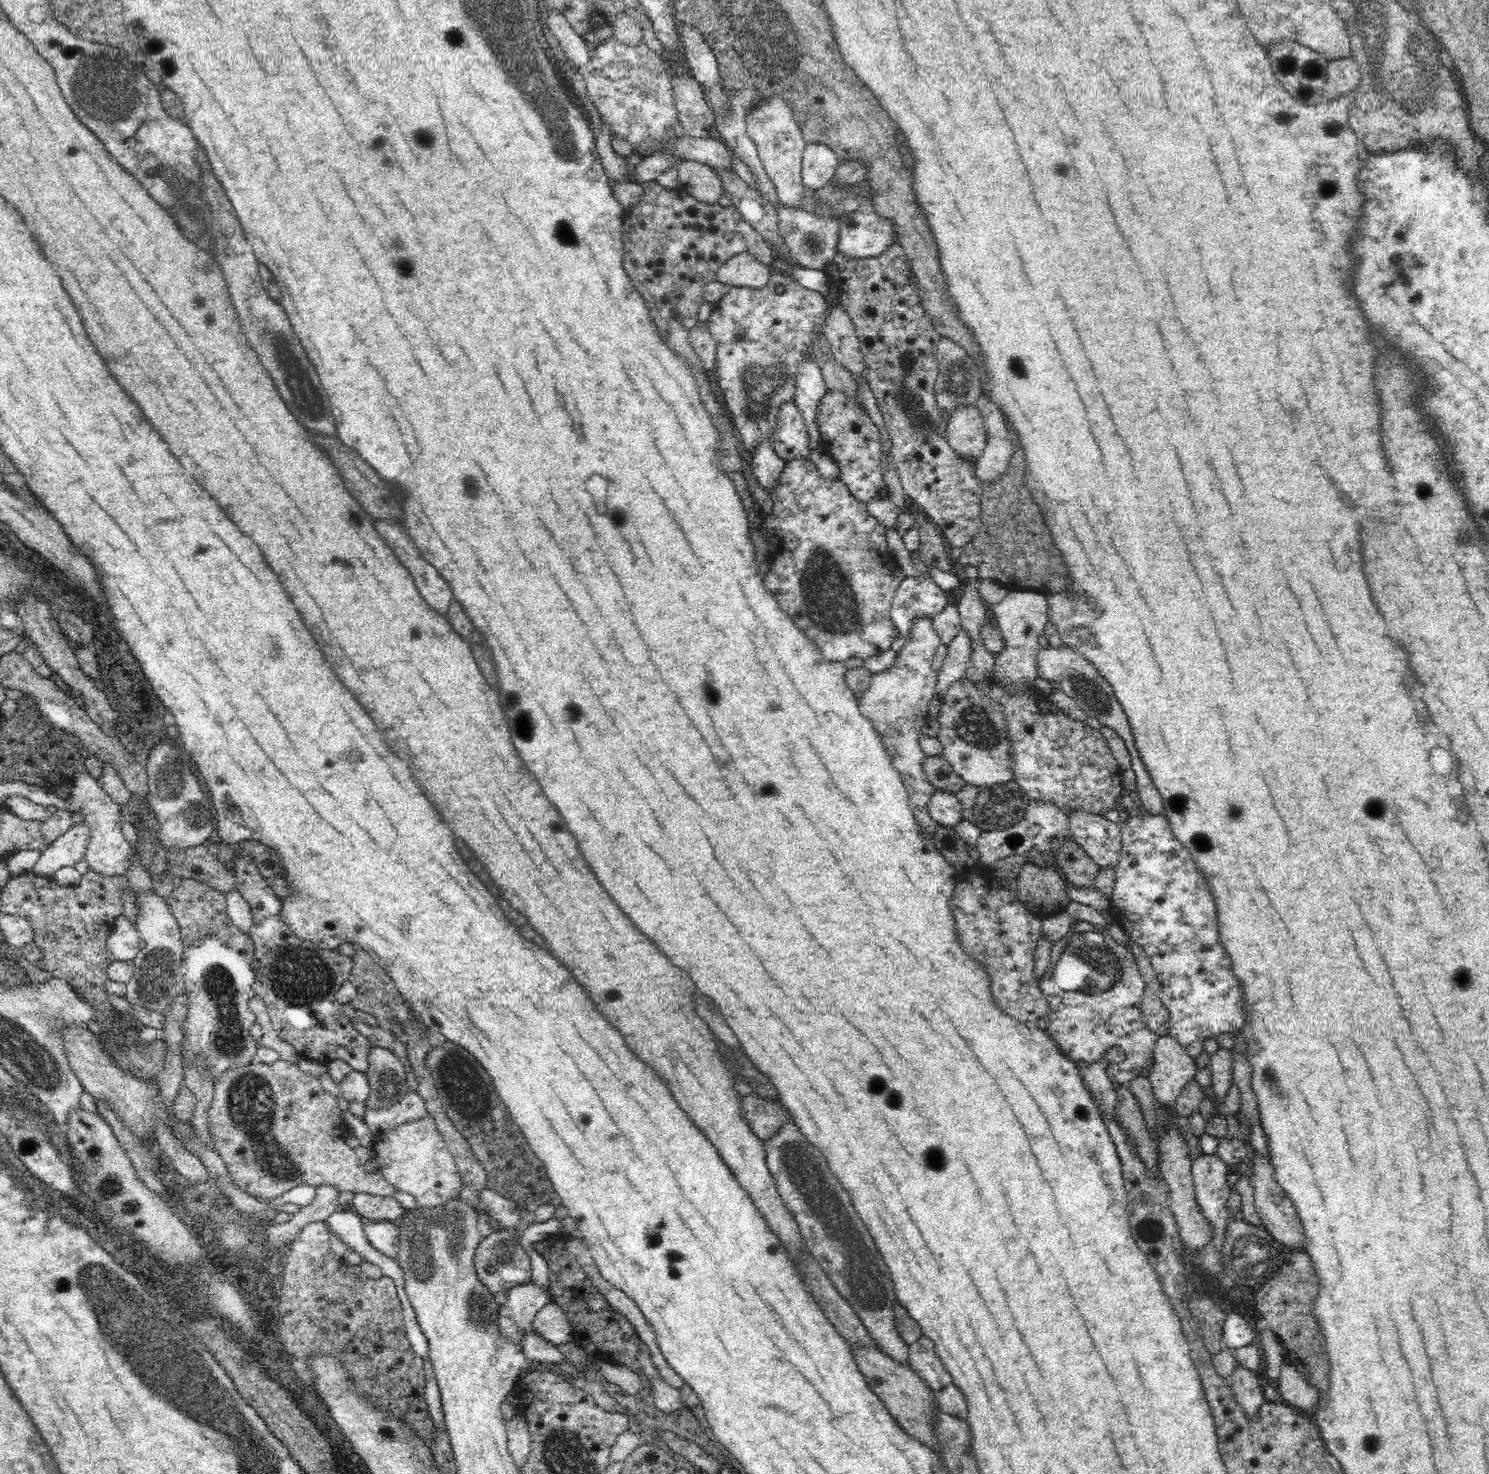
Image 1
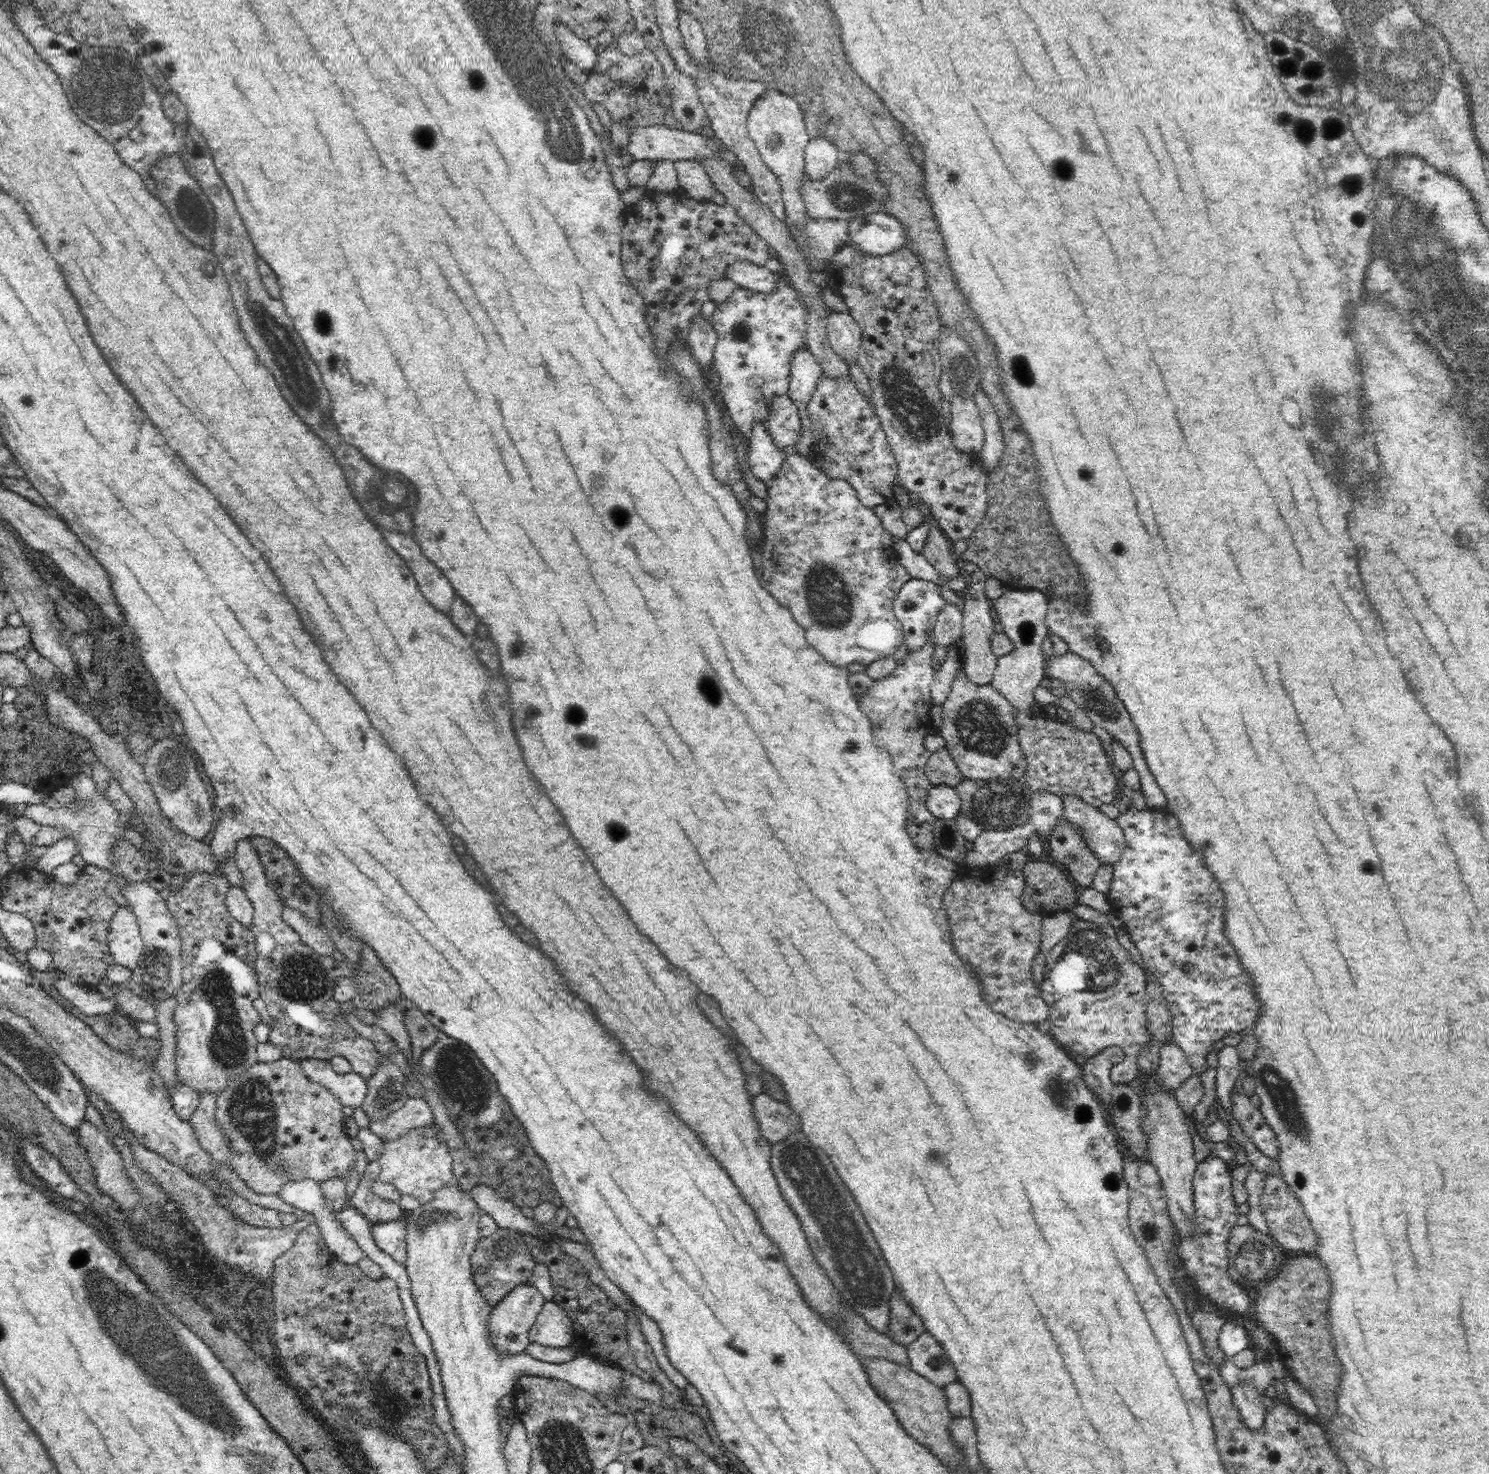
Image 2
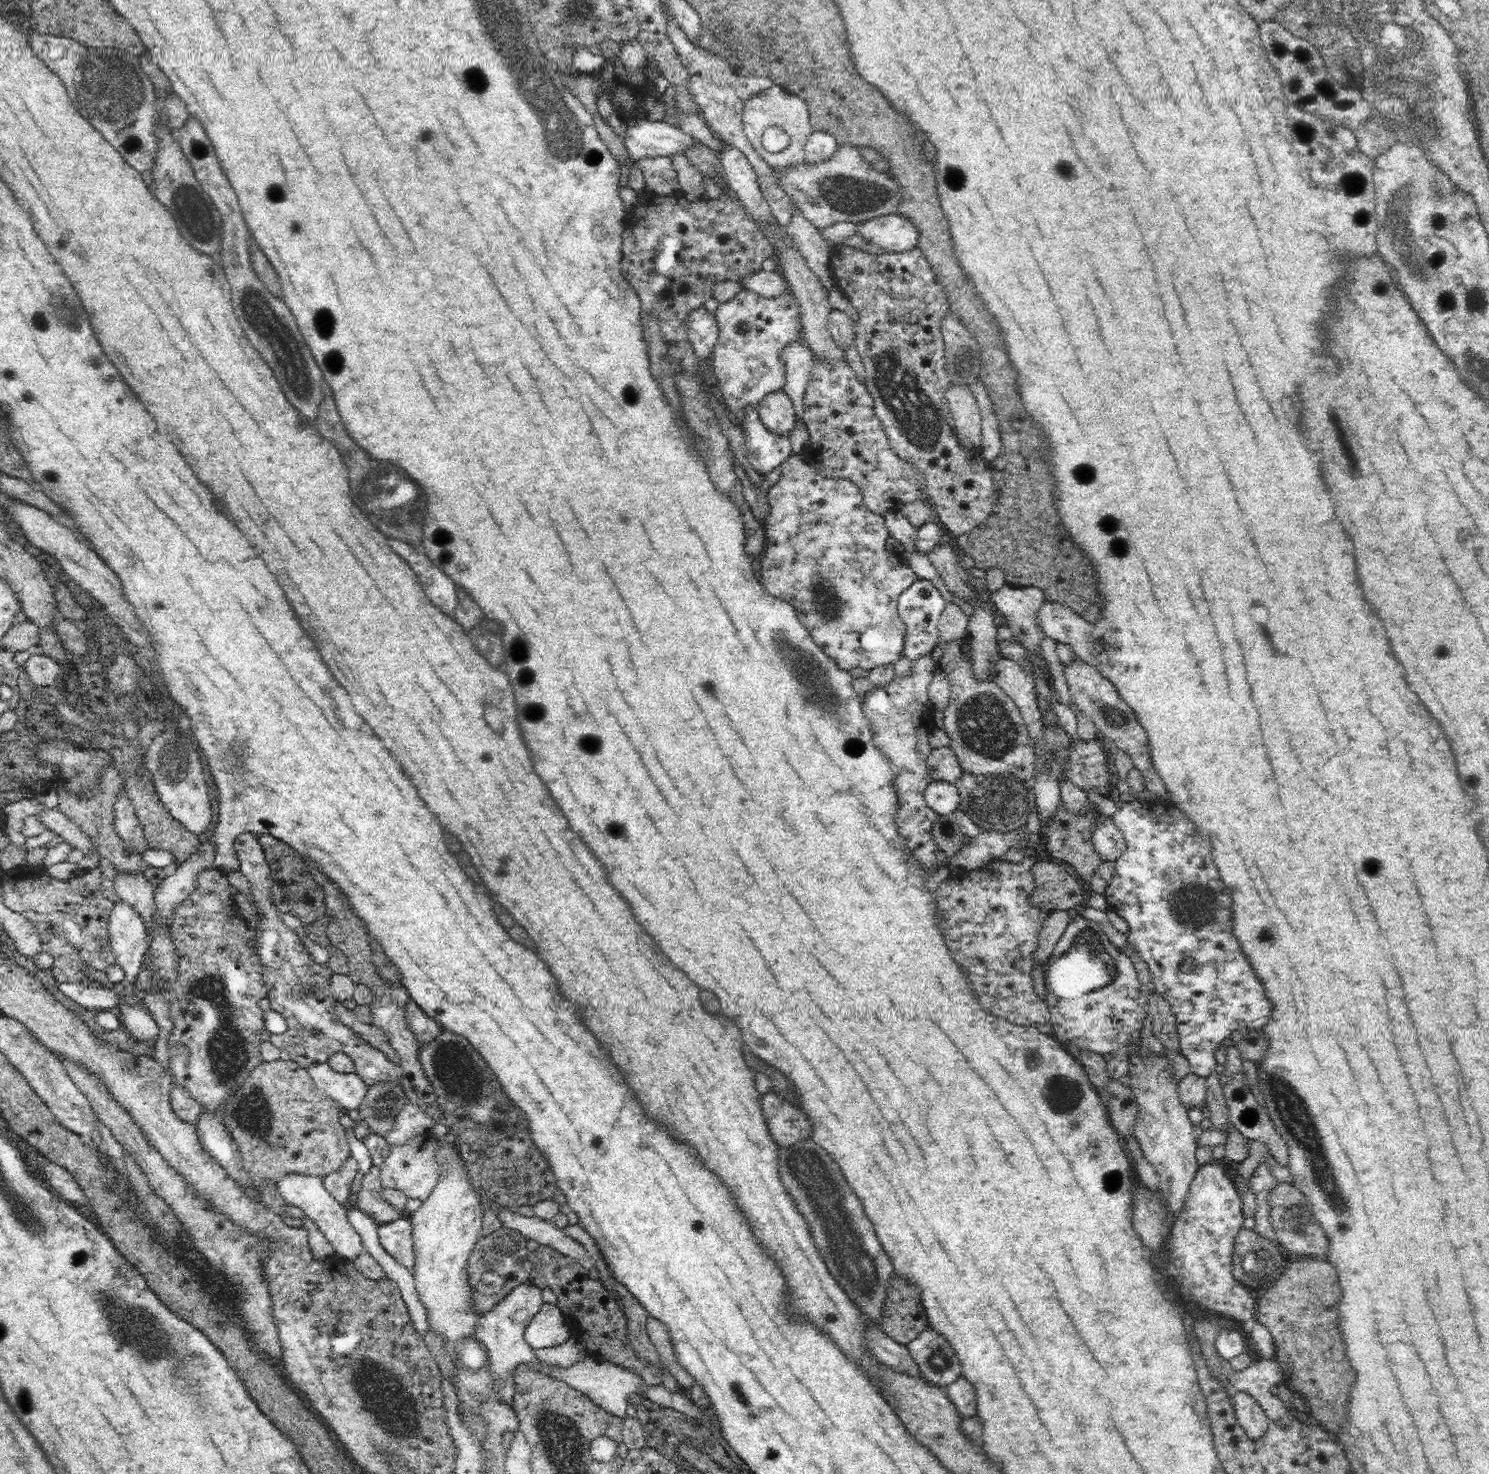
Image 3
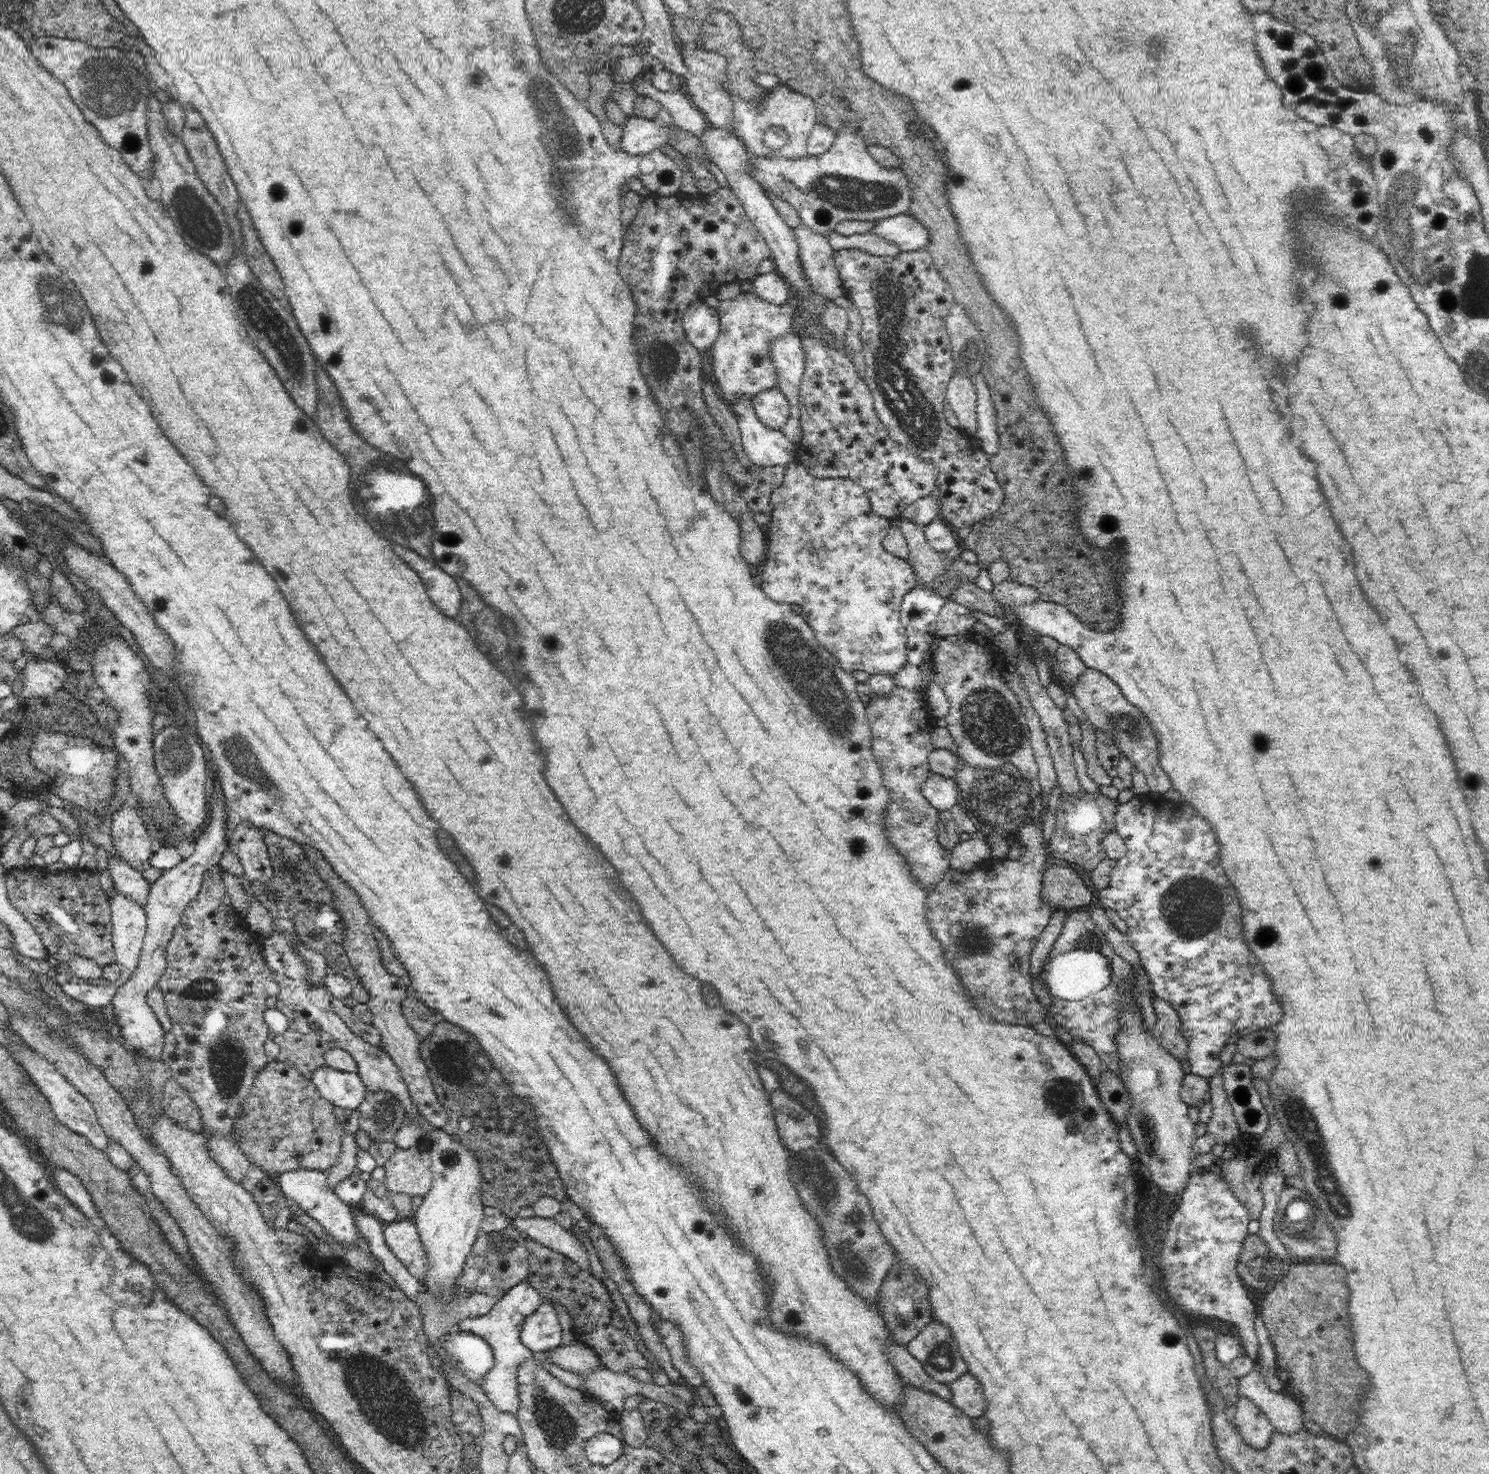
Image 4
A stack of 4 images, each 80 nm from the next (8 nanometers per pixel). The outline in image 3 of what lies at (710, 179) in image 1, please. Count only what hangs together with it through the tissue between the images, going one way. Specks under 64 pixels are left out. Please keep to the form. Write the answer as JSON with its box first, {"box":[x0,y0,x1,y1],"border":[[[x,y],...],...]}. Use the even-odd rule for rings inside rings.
{"box":[670,154,705,201],"border":[[[672,154],[670,158],[677,172],[679,188],[684,191],[686,198],[691,201],[705,198],[703,172],[688,160],[686,154]]]}

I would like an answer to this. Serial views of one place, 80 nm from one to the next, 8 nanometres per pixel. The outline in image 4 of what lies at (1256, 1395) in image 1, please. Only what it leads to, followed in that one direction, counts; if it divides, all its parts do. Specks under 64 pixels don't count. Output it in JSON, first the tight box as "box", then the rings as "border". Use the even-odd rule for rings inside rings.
{"box":[1233,1396,1275,1449],"border":[[[1246,1396],[1238,1397],[1233,1419],[1242,1439],[1257,1449],[1264,1448],[1275,1431],[1269,1419]]]}

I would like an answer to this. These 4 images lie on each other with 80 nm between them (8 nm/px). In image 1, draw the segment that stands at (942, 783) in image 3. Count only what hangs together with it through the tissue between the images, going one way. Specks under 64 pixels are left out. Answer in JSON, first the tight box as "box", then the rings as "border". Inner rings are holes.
{"box":[928,790,963,827],"border":[[[934,790],[928,804],[929,814],[938,825],[956,827],[963,819],[961,801],[949,790]]]}

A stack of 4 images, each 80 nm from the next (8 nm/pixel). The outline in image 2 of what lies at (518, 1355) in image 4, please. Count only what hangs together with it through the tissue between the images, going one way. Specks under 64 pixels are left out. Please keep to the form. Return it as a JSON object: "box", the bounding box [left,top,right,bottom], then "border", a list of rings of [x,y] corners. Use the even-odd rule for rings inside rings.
{"box":[488,1282,545,1356],"border":[[[530,1282],[520,1284],[504,1299],[494,1306],[489,1319],[488,1335],[493,1341],[493,1348],[503,1356],[514,1356],[526,1352],[530,1344],[528,1332],[535,1324],[542,1311],[545,1299]]]}

